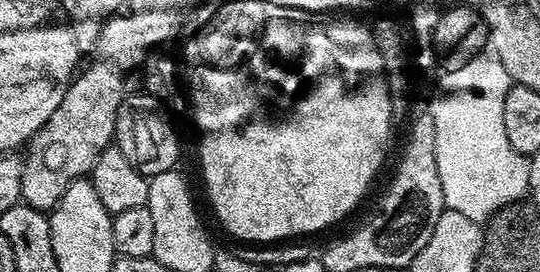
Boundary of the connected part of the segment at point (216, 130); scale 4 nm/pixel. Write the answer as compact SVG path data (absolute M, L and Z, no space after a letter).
M343 16L340 22L308 21L305 28L279 28L271 34L274 46L273 64L269 68L271 78L246 74L245 72L219 72L202 70L199 74L199 91L193 95L195 101L195 122L203 135L199 138L199 166L203 169L203 182L211 197L211 206L219 217L219 222L243 244L279 244L284 240L295 240L298 234L315 234L334 222L339 222L363 197L371 186L371 181L383 166L383 153L391 138L391 89L387 86L387 75L383 68L383 57L375 43L370 25L350 22Z

